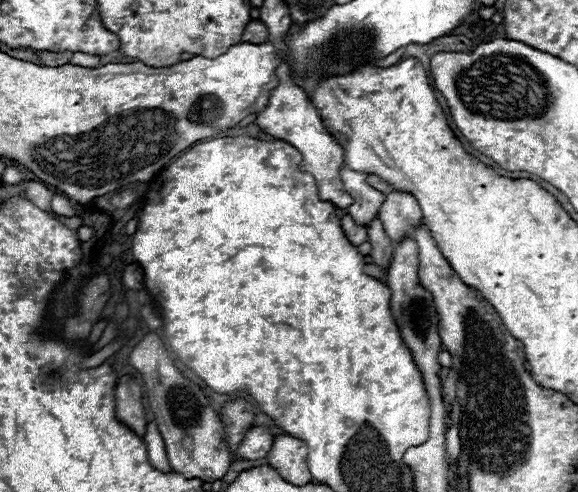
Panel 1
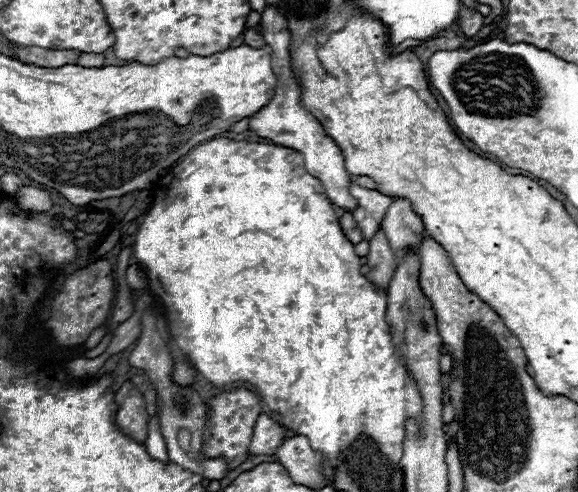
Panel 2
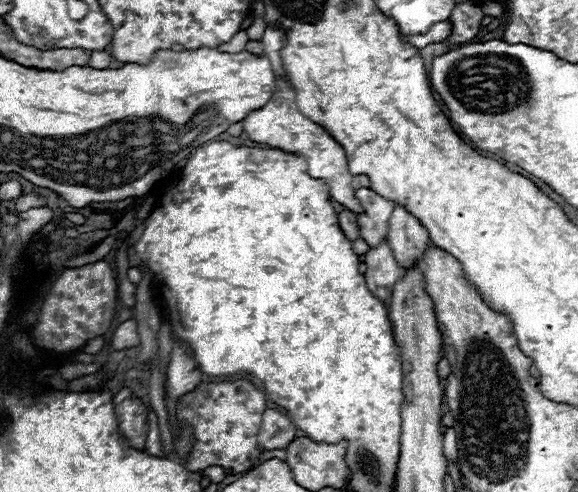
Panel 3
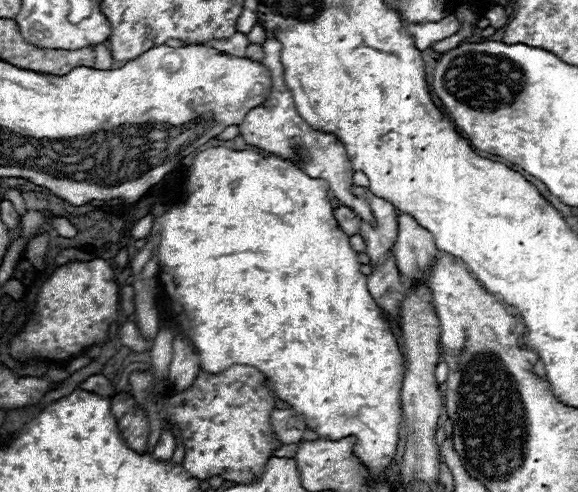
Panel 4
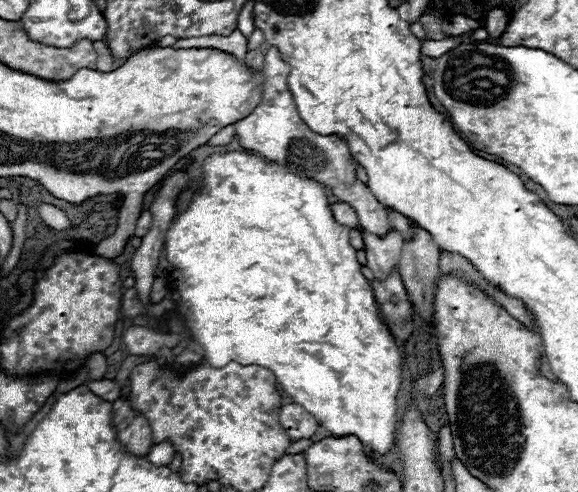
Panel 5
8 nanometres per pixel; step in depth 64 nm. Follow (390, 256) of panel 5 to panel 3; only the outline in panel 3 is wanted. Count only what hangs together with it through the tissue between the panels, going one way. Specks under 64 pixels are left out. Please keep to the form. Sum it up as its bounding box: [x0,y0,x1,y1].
[354,188,394,248]

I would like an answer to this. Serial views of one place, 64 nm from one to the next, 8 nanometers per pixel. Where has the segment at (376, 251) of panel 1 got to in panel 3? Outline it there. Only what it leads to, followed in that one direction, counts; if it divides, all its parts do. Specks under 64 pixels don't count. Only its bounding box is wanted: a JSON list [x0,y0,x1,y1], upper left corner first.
[366,240,402,306]

